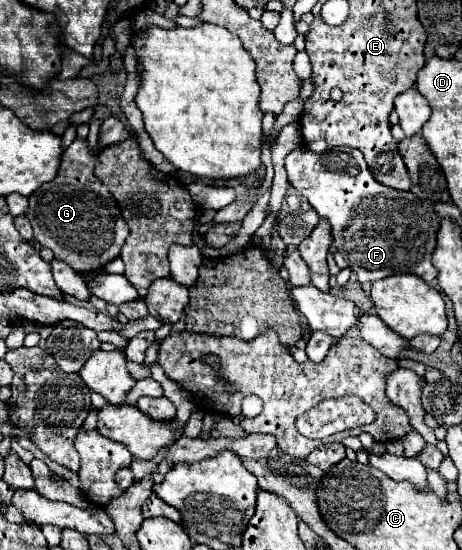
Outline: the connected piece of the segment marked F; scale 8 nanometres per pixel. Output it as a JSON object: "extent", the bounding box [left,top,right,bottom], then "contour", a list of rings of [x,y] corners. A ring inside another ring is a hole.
{"extent":[285,147,441,283],"contour":[[[297,147],[285,157],[285,169],[289,183],[303,197],[307,197],[309,205],[319,213],[321,219],[329,221],[333,243],[347,261],[349,269],[357,275],[359,283],[373,283],[397,273],[415,273],[427,283],[437,277],[437,269],[431,263],[431,255],[437,243],[437,229],[441,227],[441,217],[433,209],[433,203],[427,199],[419,199],[411,191],[397,191],[377,183],[359,149],[335,147],[323,155],[315,155],[307,149]]]}

